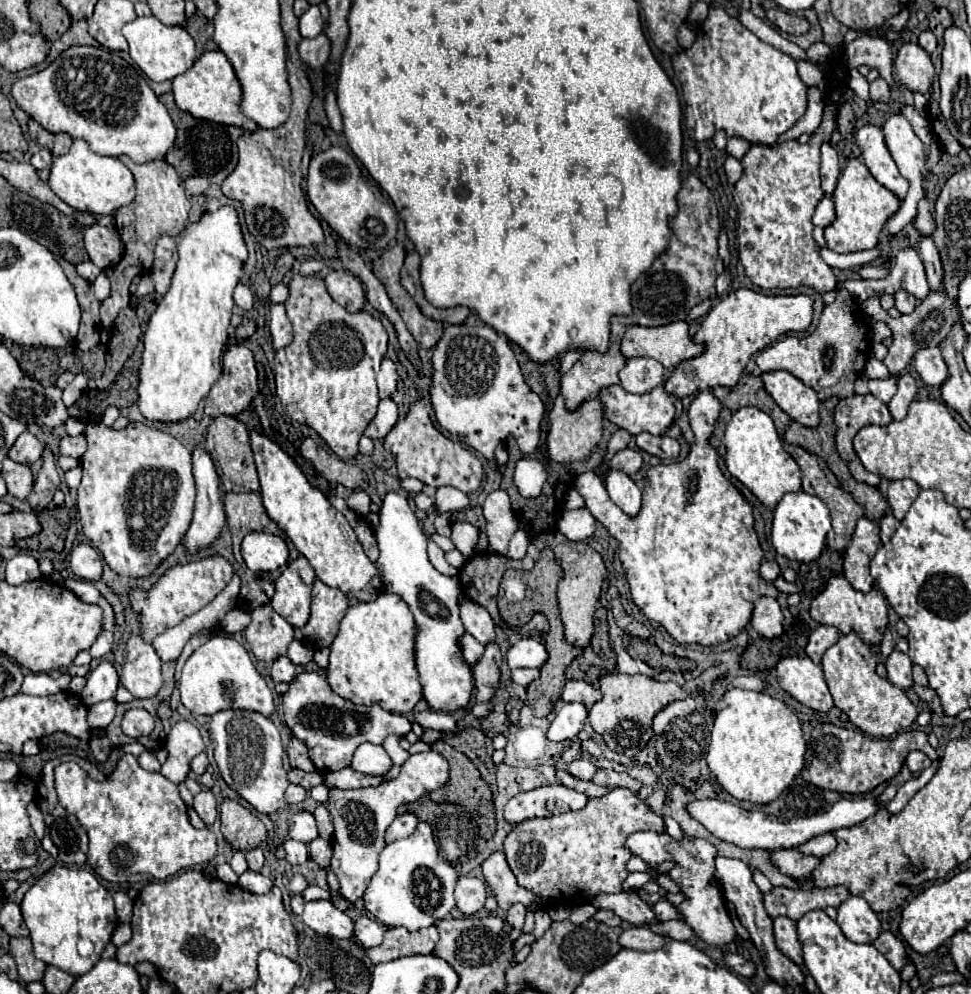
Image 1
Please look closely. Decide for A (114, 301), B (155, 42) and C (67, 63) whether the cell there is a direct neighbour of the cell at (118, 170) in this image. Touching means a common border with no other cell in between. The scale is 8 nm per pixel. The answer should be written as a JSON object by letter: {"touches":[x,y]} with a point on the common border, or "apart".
{"A":{"touches":[134,184]},"B":"apart","C":{"touches":[93,150]}}

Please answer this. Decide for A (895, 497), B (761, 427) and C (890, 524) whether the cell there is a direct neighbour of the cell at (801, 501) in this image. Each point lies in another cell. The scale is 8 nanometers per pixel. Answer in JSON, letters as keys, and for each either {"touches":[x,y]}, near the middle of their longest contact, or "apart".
{"A":"apart","B":{"touches":[785,494]},"C":"apart"}

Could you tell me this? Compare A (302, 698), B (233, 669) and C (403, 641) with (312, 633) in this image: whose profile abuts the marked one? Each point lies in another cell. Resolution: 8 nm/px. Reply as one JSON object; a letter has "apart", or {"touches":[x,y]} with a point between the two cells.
{"A":"apart","B":"apart","C":{"touches":[339,624]}}

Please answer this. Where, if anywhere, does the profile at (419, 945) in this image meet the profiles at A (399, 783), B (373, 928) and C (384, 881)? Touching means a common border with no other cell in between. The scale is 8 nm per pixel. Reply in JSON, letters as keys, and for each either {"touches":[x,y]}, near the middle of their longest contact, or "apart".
{"A":"apart","B":{"touches":[378,944]},"C":{"touches":[408,928]}}

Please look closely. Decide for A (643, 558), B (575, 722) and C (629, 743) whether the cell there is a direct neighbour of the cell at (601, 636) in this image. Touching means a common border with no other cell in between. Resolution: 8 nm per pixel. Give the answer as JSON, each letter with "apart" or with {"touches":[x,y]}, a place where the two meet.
{"A":"apart","B":"apart","C":{"touches":[602,675]}}

